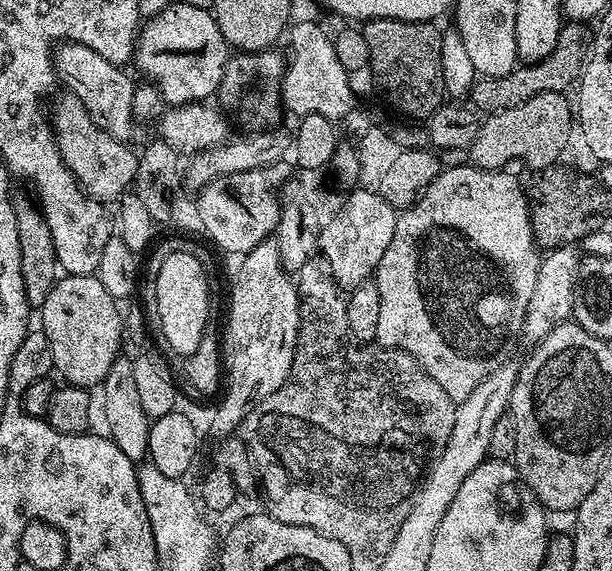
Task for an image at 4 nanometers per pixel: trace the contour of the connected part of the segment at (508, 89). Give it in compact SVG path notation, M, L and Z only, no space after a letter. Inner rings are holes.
M578 23L563 24L560 35L556 39L556 47L544 59L534 65L519 64L514 72L503 77L483 77L475 80L468 90L469 104L479 114L489 115L524 103L524 99L532 99L532 95L541 93L562 93L573 86L582 75L582 66L588 52L588 33Z

